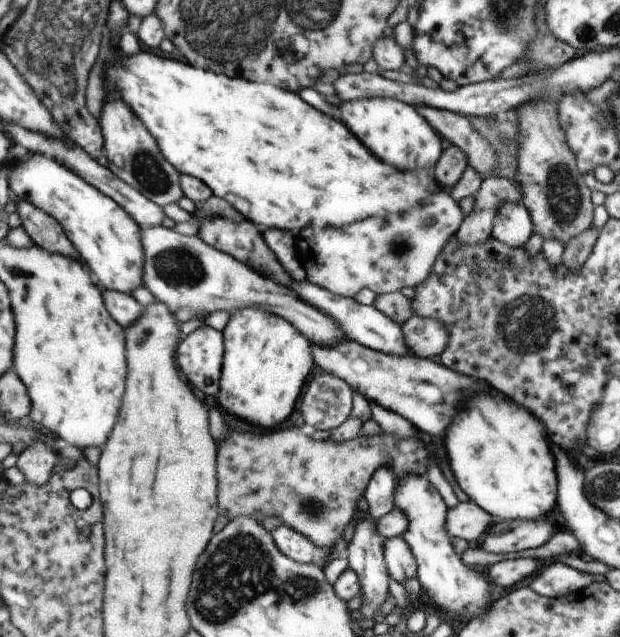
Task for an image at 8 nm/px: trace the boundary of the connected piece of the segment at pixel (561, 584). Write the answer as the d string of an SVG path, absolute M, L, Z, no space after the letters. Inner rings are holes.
M549 564L543 568L528 587L545 598L561 598L576 590L583 590L593 582L592 575L577 570L571 570L563 564Z

